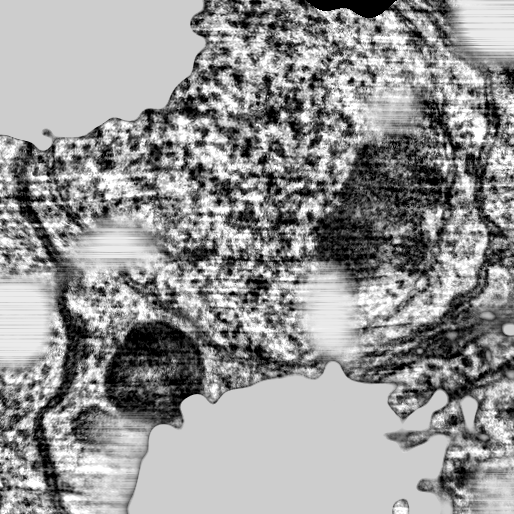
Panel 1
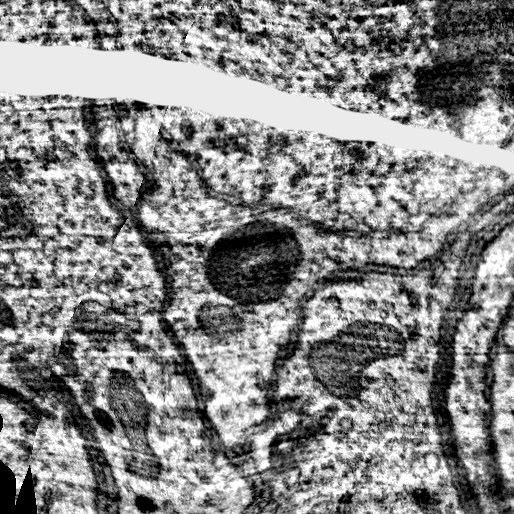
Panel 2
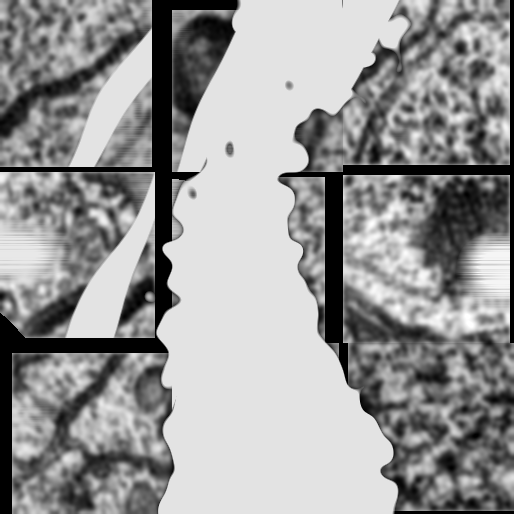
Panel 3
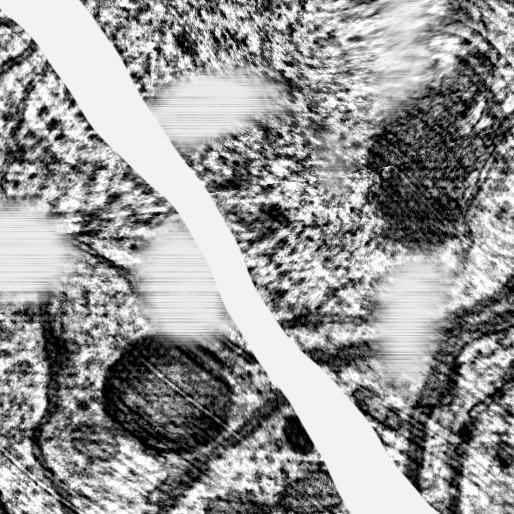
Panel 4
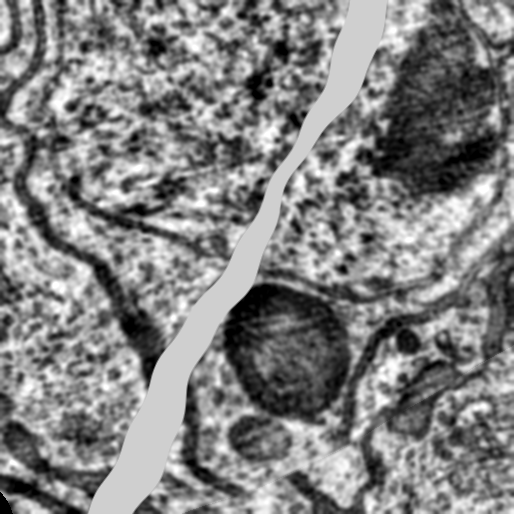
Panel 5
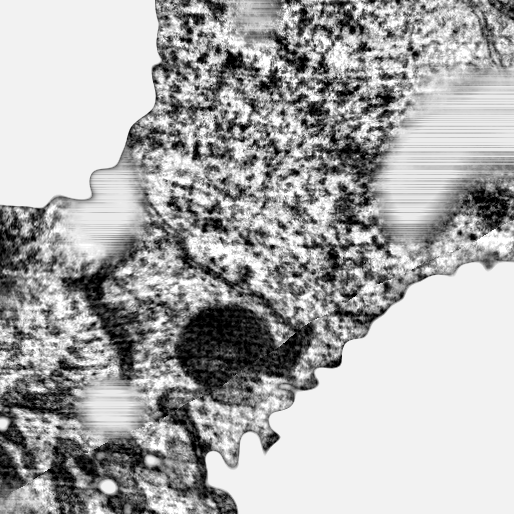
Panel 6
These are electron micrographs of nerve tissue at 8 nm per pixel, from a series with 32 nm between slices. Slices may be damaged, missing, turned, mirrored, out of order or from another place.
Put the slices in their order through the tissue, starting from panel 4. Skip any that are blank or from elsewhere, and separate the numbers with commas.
4, 5, 3, 1, 2, 6

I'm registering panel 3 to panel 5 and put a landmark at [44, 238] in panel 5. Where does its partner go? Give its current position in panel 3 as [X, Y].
[122, 31]

